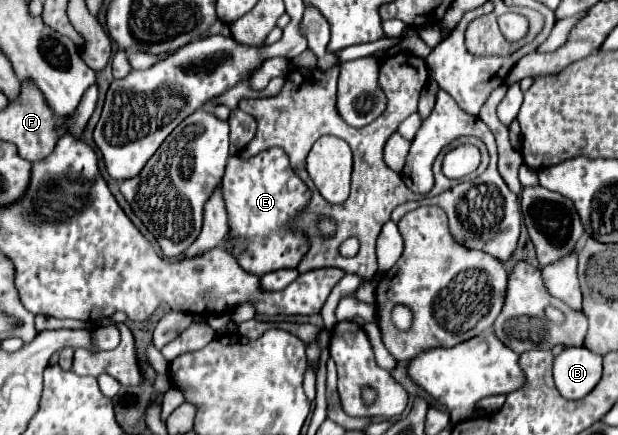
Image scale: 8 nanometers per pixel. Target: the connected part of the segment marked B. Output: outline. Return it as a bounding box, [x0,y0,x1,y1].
[554,347,602,399]

